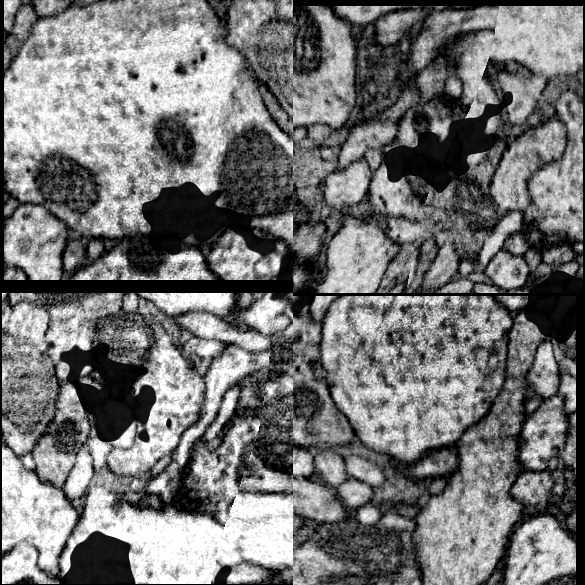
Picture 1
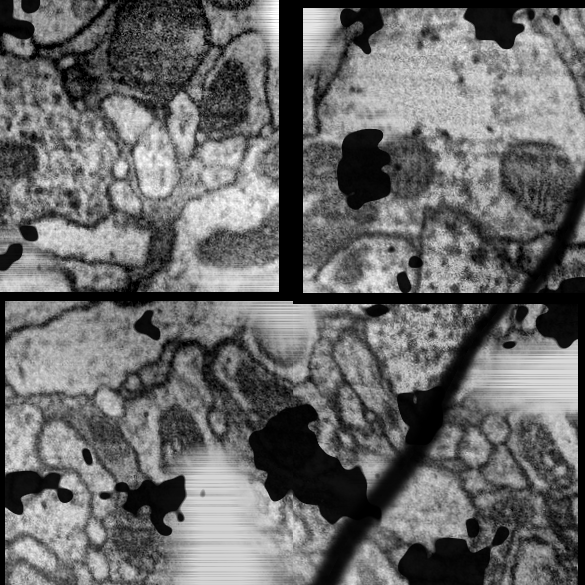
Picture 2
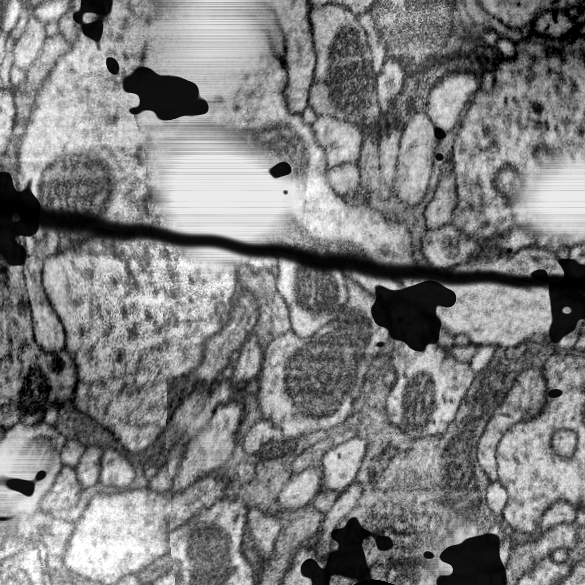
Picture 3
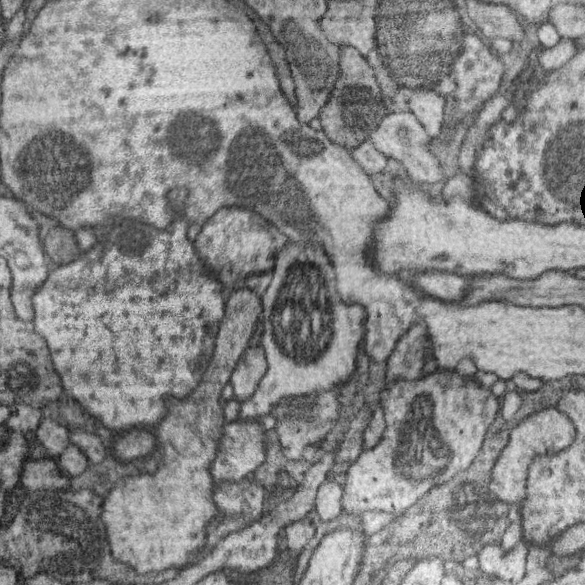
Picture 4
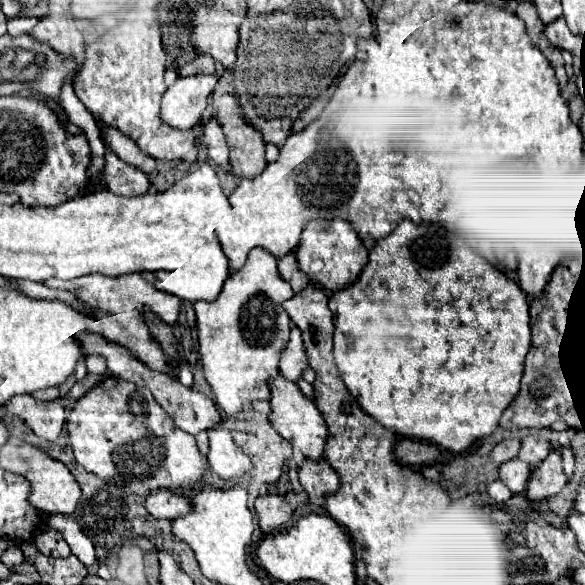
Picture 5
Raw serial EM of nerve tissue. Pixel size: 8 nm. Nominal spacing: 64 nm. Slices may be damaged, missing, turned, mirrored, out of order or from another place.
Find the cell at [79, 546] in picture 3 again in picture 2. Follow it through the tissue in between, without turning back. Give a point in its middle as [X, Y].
[419, 502]

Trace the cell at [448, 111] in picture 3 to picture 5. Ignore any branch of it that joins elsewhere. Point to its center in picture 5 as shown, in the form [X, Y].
[183, 105]

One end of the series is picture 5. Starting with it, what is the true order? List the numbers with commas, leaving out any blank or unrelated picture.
5, 1, 4, 2, 3

